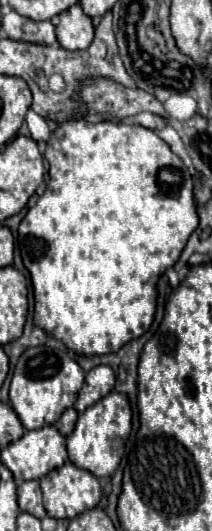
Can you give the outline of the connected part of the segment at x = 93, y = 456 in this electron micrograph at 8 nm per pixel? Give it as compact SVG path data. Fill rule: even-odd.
M110 392L108 396L104 396L78 416L74 432L66 436L68 458L76 468L88 470L96 478L112 476L124 454L124 444L130 430L132 430L132 410L128 398L120 392Z

